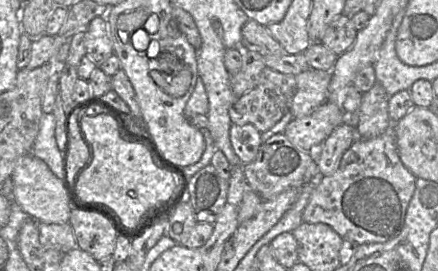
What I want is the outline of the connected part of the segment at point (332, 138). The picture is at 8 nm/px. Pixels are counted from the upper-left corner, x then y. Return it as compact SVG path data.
M341 124L333 130L320 145L321 151L317 160L322 176L334 174L340 166L344 153L357 140L357 132L349 124Z

